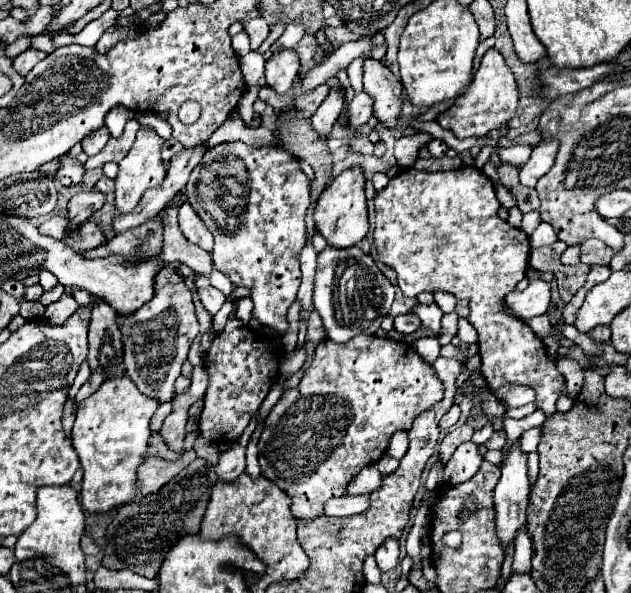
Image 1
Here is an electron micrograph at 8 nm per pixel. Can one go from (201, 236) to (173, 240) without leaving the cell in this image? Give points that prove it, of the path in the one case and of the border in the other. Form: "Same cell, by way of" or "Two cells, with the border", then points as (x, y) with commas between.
Two cells, with the border (187, 201), (179, 207), (178, 222), (180, 230), (186, 237), (186, 240), (199, 246), (203, 251), (211, 253)

